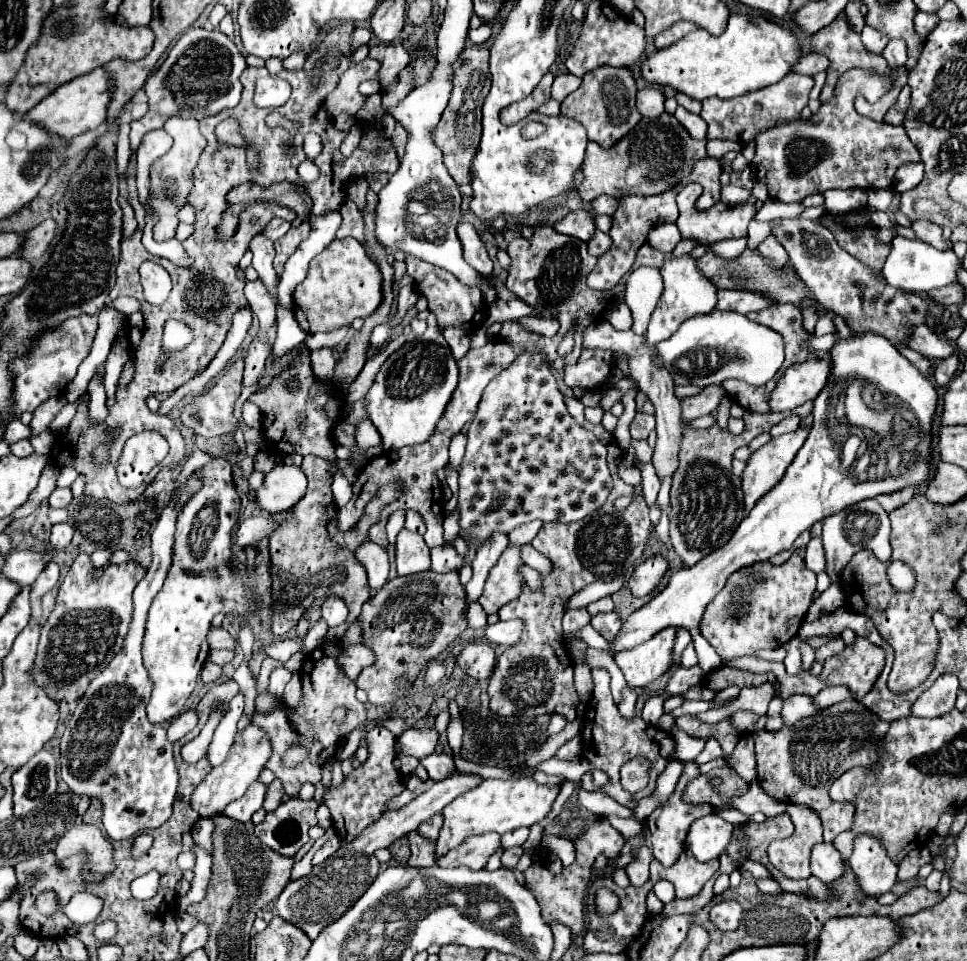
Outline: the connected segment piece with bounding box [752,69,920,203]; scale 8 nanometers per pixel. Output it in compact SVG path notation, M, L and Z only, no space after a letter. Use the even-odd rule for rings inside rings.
M850 69L838 79L832 101L822 103L816 115L780 123L758 133L752 165L756 169L756 179L768 185L770 197L794 203L810 193L830 189L892 189L896 169L904 163L918 163L920 153L914 149L904 127L878 123L854 111L856 97L863 95L879 100L890 90L892 83L892 77L876 71Z

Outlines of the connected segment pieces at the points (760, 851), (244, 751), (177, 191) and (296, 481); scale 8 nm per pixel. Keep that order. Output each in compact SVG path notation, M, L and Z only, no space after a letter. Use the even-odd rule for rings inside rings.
M788 815L774 817L774 823L764 821L746 821L740 827L734 827L732 839L728 847L720 853L720 873L732 873L734 869L740 869L744 859L754 859L768 869L772 869L766 849L774 839L786 839L794 833L794 825Z
M250 725L242 735L236 735L236 745L232 747L228 759L220 767L214 767L206 775L206 779L194 789L190 807L204 819L218 815L230 801L240 799L246 793L246 789L256 781L258 773L266 763L266 757L270 757L270 741L266 741L266 737L262 737L262 733L258 733L258 729Z
M170 117L164 123L164 129L166 129L166 133L172 133L174 145L150 169L150 179L152 179L152 199L150 199L150 205L160 215L160 219L158 219L156 227L154 227L154 237L158 241L164 241L164 239L172 239L174 237L176 225L178 225L176 211L186 205L186 197L188 197L188 193L192 189L192 169L196 167L198 157L200 157L200 153L206 147L206 139L198 131L198 121L196 119Z
M278 465L274 467L260 489L256 489L256 503L266 513L278 513L290 509L298 497L306 491L306 475L300 467Z

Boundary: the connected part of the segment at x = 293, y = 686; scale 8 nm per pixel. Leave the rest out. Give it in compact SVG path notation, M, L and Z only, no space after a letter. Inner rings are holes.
M294 671L294 673L292 673L292 679L286 683L282 701L284 701L286 705L290 705L290 707L296 707L300 699L302 699L302 691L300 691L300 673Z

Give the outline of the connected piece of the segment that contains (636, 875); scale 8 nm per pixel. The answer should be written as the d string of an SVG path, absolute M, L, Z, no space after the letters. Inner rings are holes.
M642 845L634 853L632 861L626 865L626 875L628 875L628 879L630 879L632 885L640 887L640 885L644 885L648 881L648 865L650 865L652 859L654 859L652 851L646 845Z

